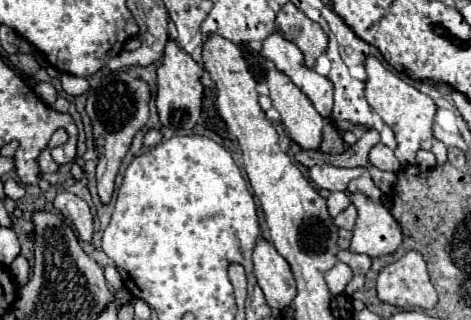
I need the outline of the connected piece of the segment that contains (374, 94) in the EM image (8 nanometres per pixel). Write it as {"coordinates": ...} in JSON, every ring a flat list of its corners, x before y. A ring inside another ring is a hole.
{"coordinates":[[375,56,365,58,365,70,367,70,367,80,365,80,365,98,373,112,377,112,387,126,393,128,395,138,397,138,397,150,395,156,401,162,403,168,415,164,415,152,417,150,431,150,431,140,433,140,433,120,435,120,435,102,431,96,419,92,415,86,407,84,401,80,395,72,387,70]]}

